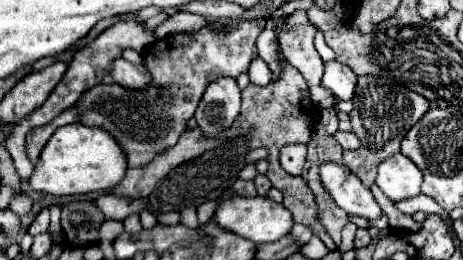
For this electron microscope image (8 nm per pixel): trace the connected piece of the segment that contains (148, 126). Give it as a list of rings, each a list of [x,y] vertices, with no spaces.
[[[255,18],[255,20],[231,20],[231,22],[235,22],[235,28],[229,28],[227,32],[217,32],[207,24],[193,34],[175,34],[175,36],[157,40],[151,48],[147,48],[143,52],[143,66],[149,70],[149,74],[153,78],[151,86],[147,86],[143,90],[129,90],[119,84],[97,84],[97,86],[89,88],[87,92],[83,92],[81,98],[75,102],[79,122],[85,126],[97,126],[97,128],[109,132],[117,140],[117,144],[123,148],[123,152],[127,156],[127,164],[131,168],[151,162],[157,154],[161,154],[163,150],[167,150],[169,146],[173,146],[179,140],[179,136],[187,128],[187,120],[195,114],[205,88],[215,78],[219,78],[219,76],[237,78],[239,74],[247,72],[251,58],[257,54],[255,40],[261,34],[261,30],[265,28],[265,20]]]

